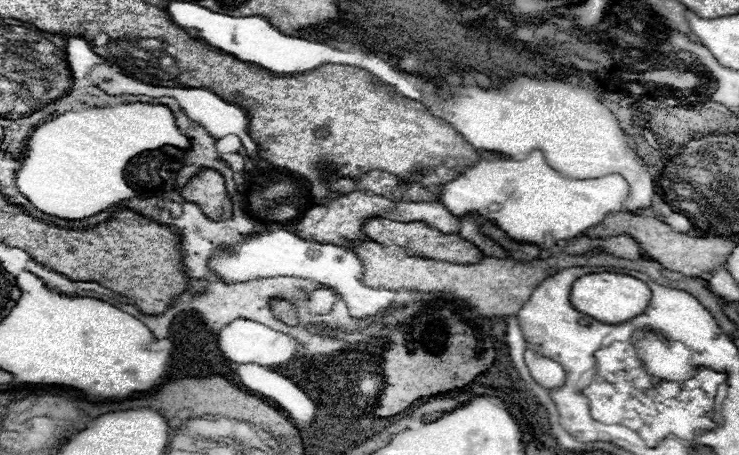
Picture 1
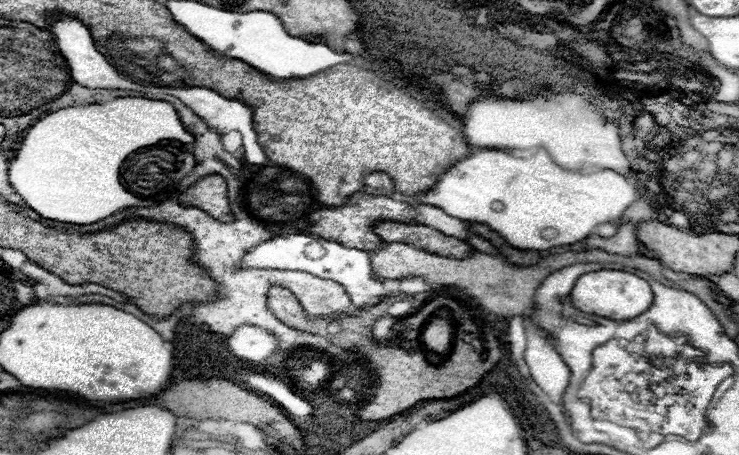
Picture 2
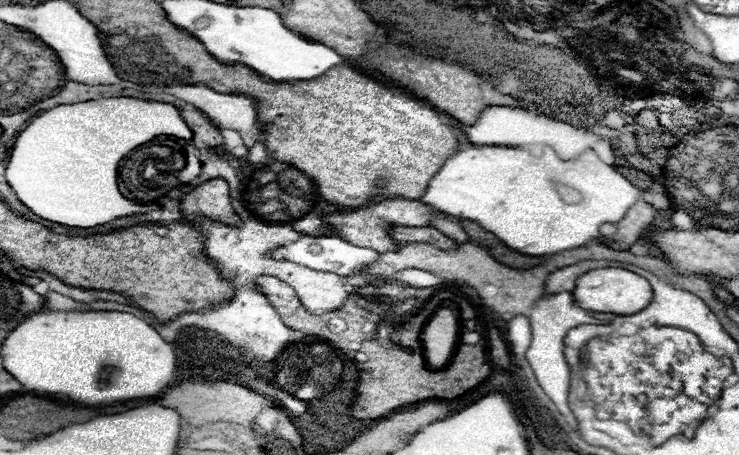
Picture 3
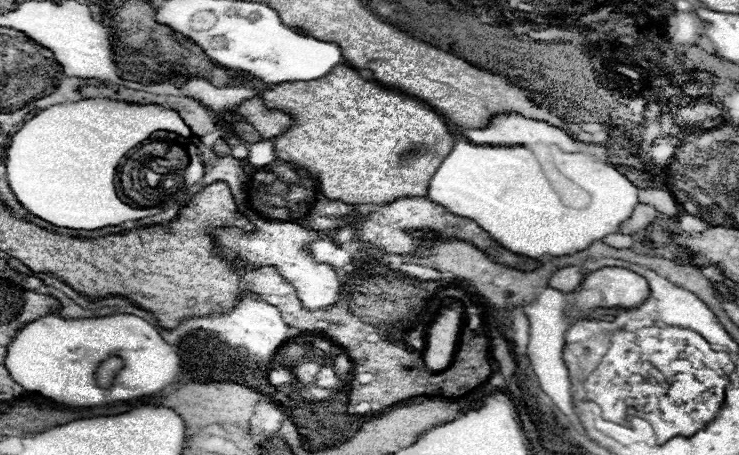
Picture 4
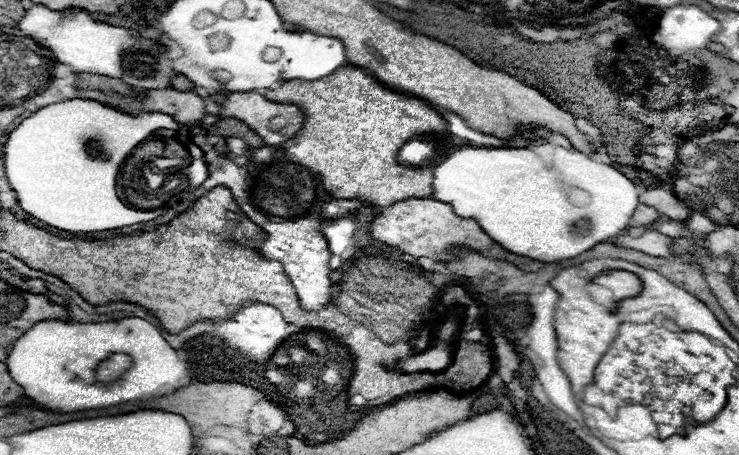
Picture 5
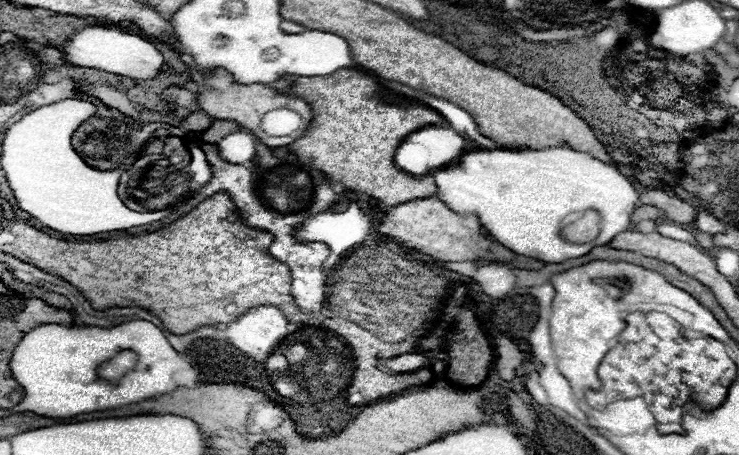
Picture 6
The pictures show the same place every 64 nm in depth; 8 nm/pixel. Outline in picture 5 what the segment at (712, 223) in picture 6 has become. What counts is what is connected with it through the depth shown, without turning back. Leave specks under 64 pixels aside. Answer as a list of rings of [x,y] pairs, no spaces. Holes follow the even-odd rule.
[[[690,214],[686,220],[686,228],[694,230],[696,234],[708,234],[712,230],[716,230],[716,224],[712,224],[706,216],[702,214]]]

